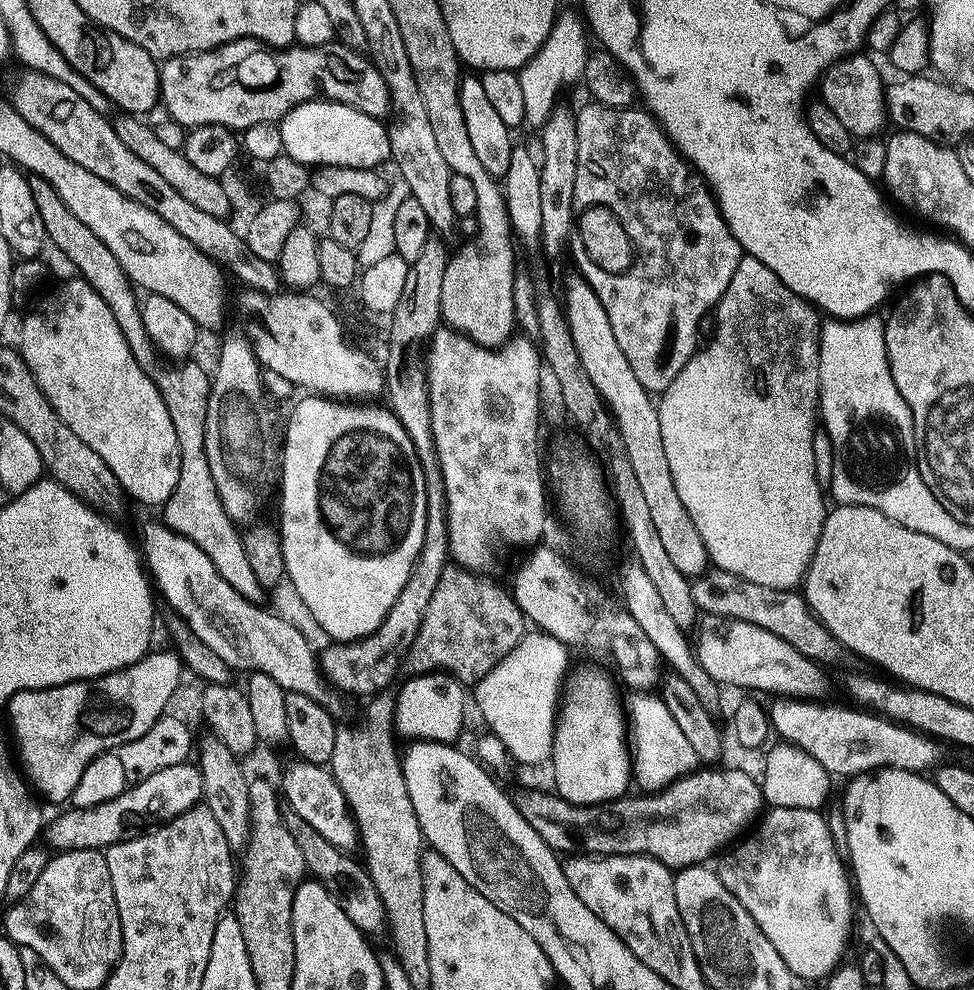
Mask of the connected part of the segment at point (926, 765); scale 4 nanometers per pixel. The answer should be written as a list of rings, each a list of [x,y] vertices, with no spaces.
[[[780,698],[770,708],[771,727],[785,744],[801,748],[822,765],[833,778],[866,776],[886,768],[932,774],[945,763],[944,752],[936,740],[905,728],[879,714],[835,708],[829,702]]]

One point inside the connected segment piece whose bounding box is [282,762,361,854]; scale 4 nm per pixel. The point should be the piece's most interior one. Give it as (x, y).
(311, 791)

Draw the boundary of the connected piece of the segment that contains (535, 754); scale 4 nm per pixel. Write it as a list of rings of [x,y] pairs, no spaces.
[[[532,630],[525,635],[522,643],[520,643],[518,647],[487,676],[487,678],[481,680],[479,684],[475,685],[474,692],[476,692],[476,700],[480,703],[481,714],[484,715],[487,724],[490,726],[489,731],[505,744],[508,755],[510,755],[513,761],[518,762],[518,760],[521,760],[522,763],[528,766],[536,766],[542,763],[543,760],[545,760],[545,762],[551,761],[552,748],[556,745],[556,725],[558,723],[562,697],[566,686],[566,679],[563,679],[565,678],[570,666],[570,655],[572,655],[571,651],[565,647],[562,642],[555,640],[553,636],[547,636],[545,632],[539,630]]]

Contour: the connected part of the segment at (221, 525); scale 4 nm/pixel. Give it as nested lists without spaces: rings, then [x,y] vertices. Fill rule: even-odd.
[[[42,179],[32,180],[32,193],[34,202],[38,202],[38,210],[42,210],[42,222],[46,222],[46,234],[51,247],[57,248],[74,267],[79,275],[88,281],[88,285],[102,297],[106,306],[118,318],[118,326],[122,326],[122,334],[126,334],[126,342],[134,354],[134,358],[142,366],[146,366],[148,377],[156,383],[160,395],[165,400],[166,409],[170,412],[170,419],[174,422],[175,433],[178,434],[178,446],[181,447],[181,477],[178,480],[177,489],[173,496],[162,508],[163,523],[167,524],[172,531],[184,536],[252,604],[263,605],[266,597],[265,588],[258,582],[254,569],[250,566],[250,560],[246,554],[244,536],[241,529],[226,514],[226,506],[222,506],[222,498],[218,492],[218,486],[214,480],[214,470],[210,468],[210,458],[206,456],[206,422],[210,410],[210,398],[212,397],[213,377],[208,376],[196,364],[184,362],[180,369],[167,368],[165,361],[158,358],[157,353],[150,342],[150,334],[146,334],[146,322],[142,322],[141,297],[134,287],[132,279],[122,270],[118,258],[106,250],[102,238],[94,234],[94,230],[88,229],[74,214],[70,214],[65,202],[55,192],[52,185]]]

